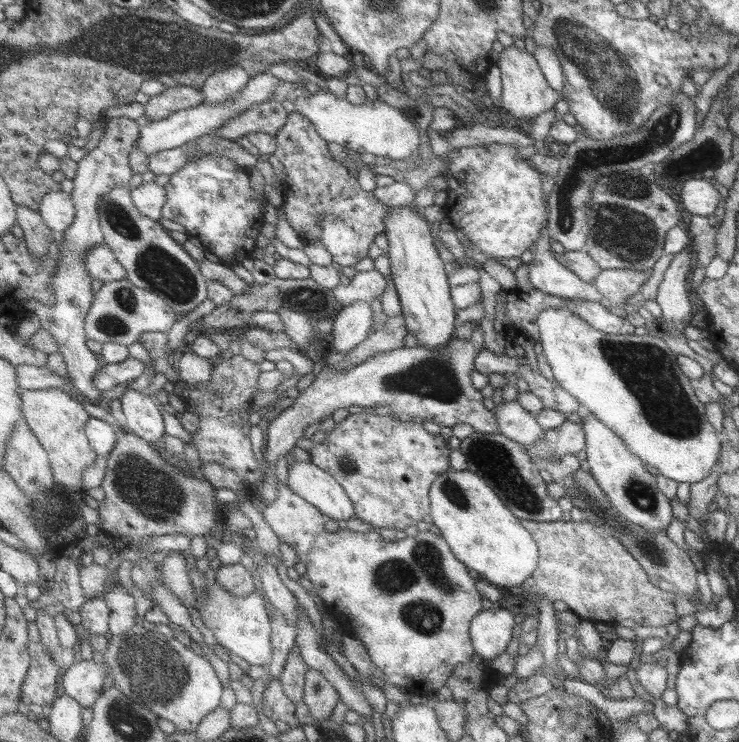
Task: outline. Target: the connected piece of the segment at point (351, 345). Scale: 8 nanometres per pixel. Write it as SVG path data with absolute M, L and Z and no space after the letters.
M362 301L352 306L344 306L334 321L335 329L327 347L334 352L354 350L377 329L370 302Z

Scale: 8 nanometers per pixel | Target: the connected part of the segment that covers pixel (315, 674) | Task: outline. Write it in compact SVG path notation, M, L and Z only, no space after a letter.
M310 669L305 687L305 703L315 717L315 723L318 725L320 720L332 719L336 704L342 700L336 686L322 672Z

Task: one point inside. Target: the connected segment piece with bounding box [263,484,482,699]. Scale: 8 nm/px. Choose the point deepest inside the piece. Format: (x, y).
(411, 602)

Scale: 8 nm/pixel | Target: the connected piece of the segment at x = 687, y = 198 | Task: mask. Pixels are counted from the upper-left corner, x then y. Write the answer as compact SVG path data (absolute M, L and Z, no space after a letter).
M690 179L681 186L680 208L686 215L712 216L722 196L710 181Z

